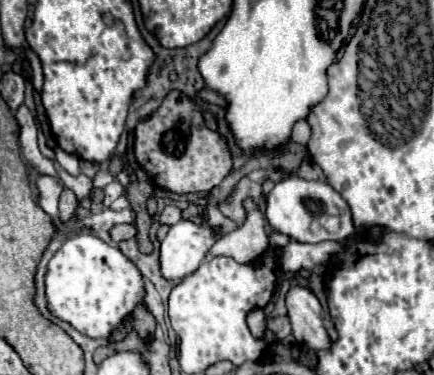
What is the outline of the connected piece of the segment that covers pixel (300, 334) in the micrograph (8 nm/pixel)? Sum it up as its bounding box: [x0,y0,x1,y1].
[287,286,331,350]

